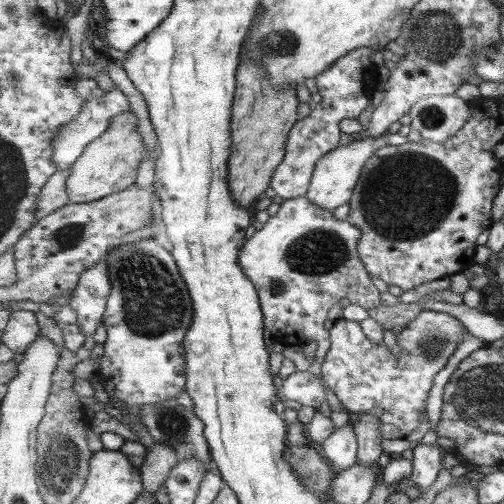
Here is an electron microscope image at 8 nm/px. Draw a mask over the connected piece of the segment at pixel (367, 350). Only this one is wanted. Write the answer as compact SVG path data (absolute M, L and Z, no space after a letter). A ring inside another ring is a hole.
M423 312L407 327L407 330L397 334L397 345L402 349L399 356L389 352L389 348L385 347L383 342L375 344L373 340L367 338L361 323L345 318L334 323L330 330L332 347L321 364L321 376L323 376L326 386L338 397L349 413L377 415L383 423L396 425L403 438L419 428L421 410L427 404L429 390L433 388L433 378L447 366L449 358L459 348L459 344L463 342L463 334L467 331L457 318L443 312L437 312L437 317L434 317L435 313Z

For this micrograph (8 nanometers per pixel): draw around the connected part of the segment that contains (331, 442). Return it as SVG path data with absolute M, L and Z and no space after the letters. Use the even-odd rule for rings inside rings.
M344 425L331 434L321 446L322 455L334 468L334 475L357 464L359 441L353 426Z

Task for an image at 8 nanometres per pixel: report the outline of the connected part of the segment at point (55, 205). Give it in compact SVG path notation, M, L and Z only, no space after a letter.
M71 169L58 170L51 177L51 181L43 188L43 193L37 200L37 221L45 219L57 210L69 205L70 198L67 194L67 179L71 177Z

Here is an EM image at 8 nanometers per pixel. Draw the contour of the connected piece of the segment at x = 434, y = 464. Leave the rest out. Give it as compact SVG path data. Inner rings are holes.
M423 444L413 448L413 453L414 469L408 479L427 490L429 486L435 484L435 480L439 476L439 470L443 466L441 451L435 445Z

